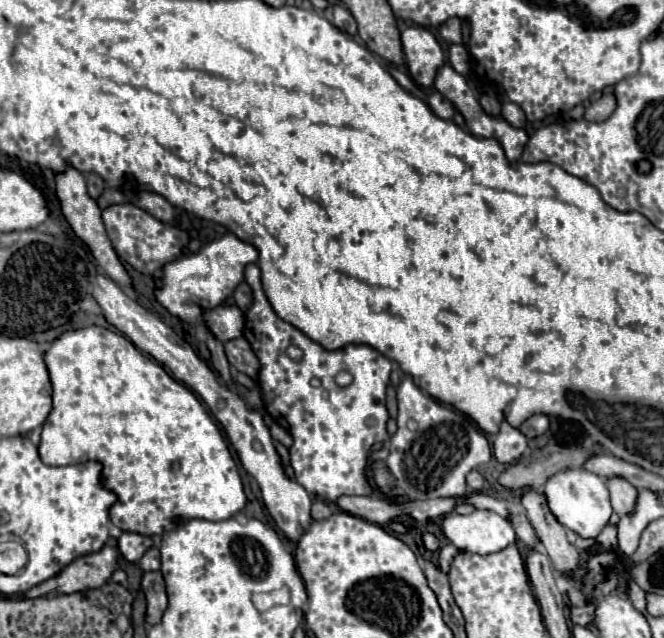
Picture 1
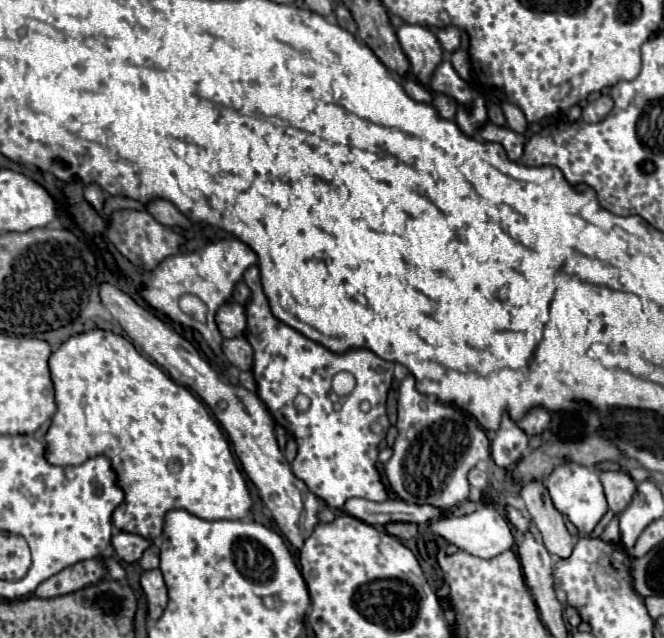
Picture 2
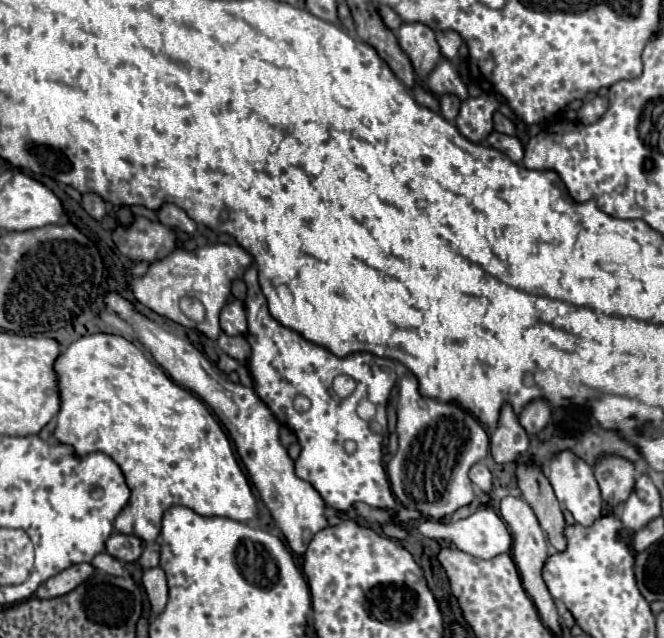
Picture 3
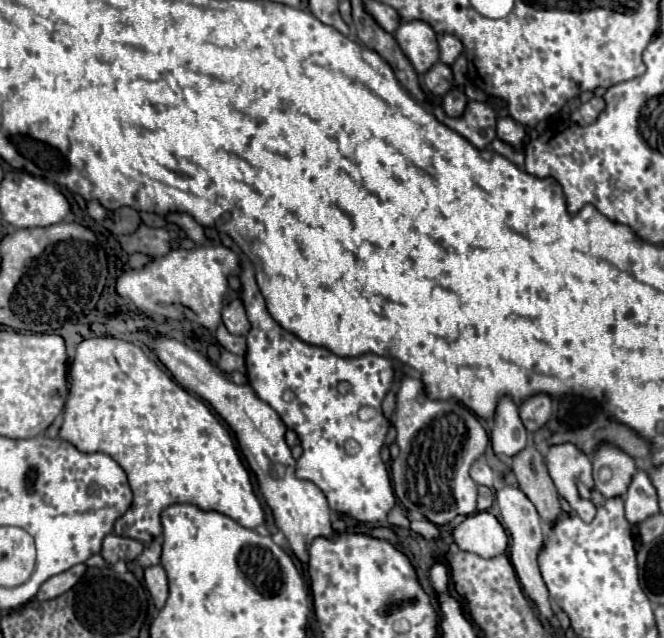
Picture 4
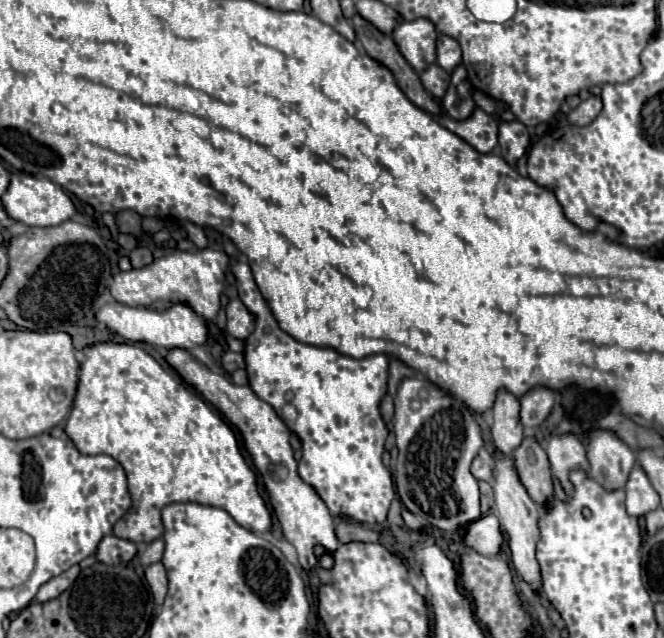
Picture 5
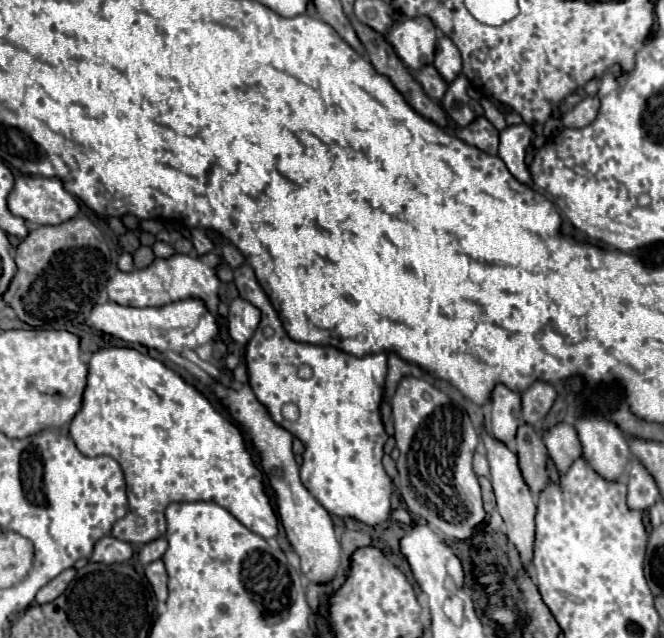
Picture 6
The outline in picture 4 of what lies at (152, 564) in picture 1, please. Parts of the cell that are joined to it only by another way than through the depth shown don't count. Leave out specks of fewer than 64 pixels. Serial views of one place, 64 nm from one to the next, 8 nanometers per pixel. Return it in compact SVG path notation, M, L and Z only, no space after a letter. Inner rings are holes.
M160 538L154 540L154 542L150 542L150 544L144 548L144 552L138 556L140 566L142 566L142 568L148 568L148 566L158 564L158 562L160 562L160 550L162 550Z

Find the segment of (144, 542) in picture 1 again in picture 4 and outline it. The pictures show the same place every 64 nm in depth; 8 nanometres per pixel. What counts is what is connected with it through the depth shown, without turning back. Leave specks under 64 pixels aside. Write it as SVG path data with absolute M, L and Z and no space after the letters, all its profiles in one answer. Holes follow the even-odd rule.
M108 534L104 538L104 544L102 544L102 556L110 564L116 564L120 560L130 562L130 560L134 560L142 552L142 548L144 548L142 542L138 542L134 538L124 538L124 536L118 536L118 534Z

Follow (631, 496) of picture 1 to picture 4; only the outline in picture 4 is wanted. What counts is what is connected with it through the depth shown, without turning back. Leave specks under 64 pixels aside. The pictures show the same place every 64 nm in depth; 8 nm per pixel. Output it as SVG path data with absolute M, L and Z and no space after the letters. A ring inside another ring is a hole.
M602 444L592 458L594 482L600 494L606 498L624 496L636 472L634 460L612 444Z

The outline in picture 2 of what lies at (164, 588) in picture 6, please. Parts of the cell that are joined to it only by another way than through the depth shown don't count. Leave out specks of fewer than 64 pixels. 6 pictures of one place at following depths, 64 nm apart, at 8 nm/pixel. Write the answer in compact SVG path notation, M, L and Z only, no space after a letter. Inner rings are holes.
M148 570L140 578L142 590L148 598L148 618L158 620L168 604L168 594L166 594L166 584L162 578L160 570Z

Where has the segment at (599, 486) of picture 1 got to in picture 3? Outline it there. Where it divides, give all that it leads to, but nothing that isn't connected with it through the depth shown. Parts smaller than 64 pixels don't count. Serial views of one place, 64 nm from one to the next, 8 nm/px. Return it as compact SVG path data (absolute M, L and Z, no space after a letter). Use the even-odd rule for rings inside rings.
M560 452L550 462L548 470L550 472L544 472L544 476L550 480L558 502L574 516L574 520L578 524L592 526L594 520L600 518L600 514L602 514L602 496L600 496L598 482L594 478L594 470L584 460L578 460L578 456L574 456L572 452Z

